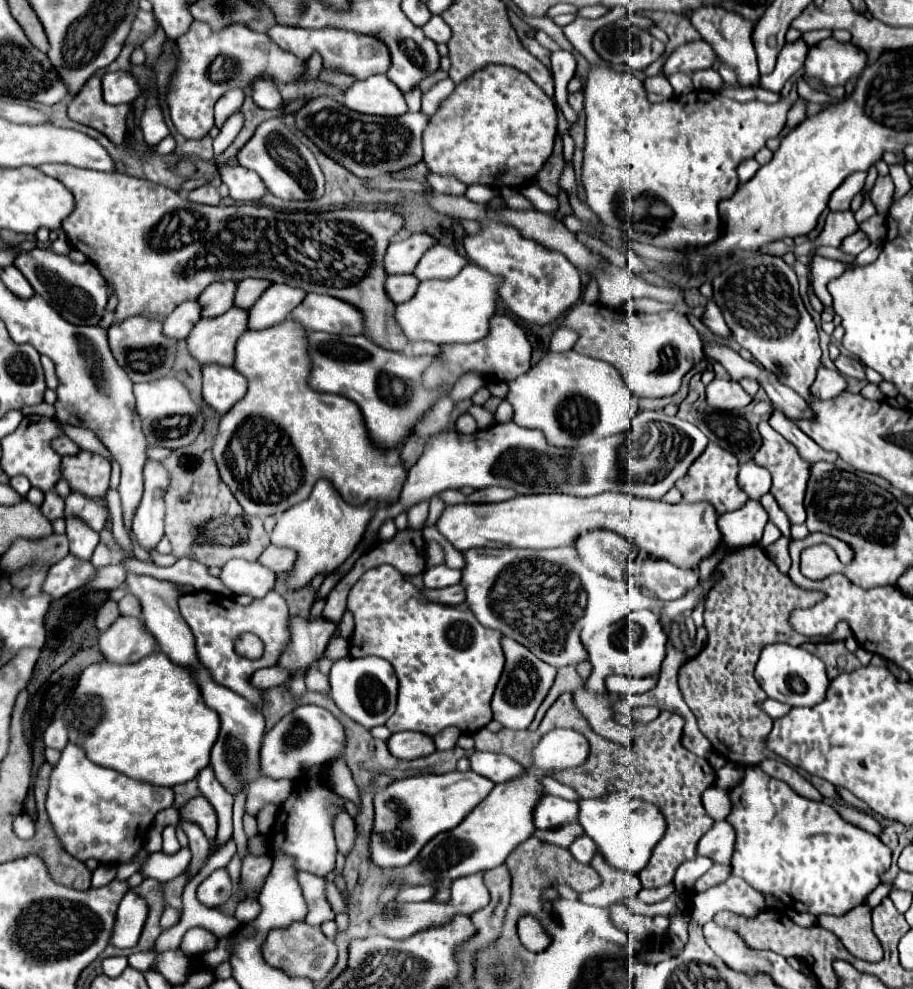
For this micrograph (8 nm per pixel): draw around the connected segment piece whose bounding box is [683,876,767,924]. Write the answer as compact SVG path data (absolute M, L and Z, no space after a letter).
M729 876L727 882L709 888L705 894L697 894L695 912L685 910L683 918L685 922L689 922L689 918L695 918L697 924L707 924L721 910L737 912L743 916L755 916L761 910L767 910L767 904L755 888L743 882L743 878Z

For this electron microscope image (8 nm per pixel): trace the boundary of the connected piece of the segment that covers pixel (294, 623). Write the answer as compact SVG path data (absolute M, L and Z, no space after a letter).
M291 618L291 646L283 652L279 666L289 668L291 672L311 666L311 662L325 652L327 642L335 634L335 630L337 624L331 624L325 618Z

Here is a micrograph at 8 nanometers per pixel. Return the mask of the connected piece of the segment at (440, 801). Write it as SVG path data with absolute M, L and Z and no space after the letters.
M467 772L447 774L421 774L403 780L395 780L375 796L375 826L371 834L371 860L381 868L407 866L417 858L419 850L435 838L439 832L453 830L487 794L493 790L493 782Z

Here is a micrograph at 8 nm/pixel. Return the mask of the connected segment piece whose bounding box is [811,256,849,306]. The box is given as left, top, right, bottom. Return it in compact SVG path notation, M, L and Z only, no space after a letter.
M813 256L811 260L811 286L815 296L823 302L823 306L831 306L831 294L827 292L827 282L841 276L845 272L845 268L849 268L843 262L837 260L829 260L823 256Z

